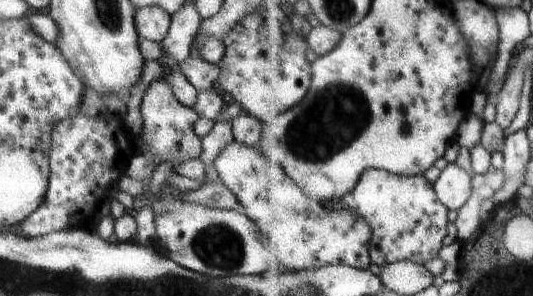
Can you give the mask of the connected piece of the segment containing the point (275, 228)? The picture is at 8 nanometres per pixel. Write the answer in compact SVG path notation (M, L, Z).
M231 141L214 160L214 167L220 181L240 200L243 213L261 229L264 238L271 238L271 246L281 244L283 270L287 266L293 272L303 272L329 265L371 268L372 224L352 210L333 209L315 200L289 176L279 159L272 162L258 149Z

